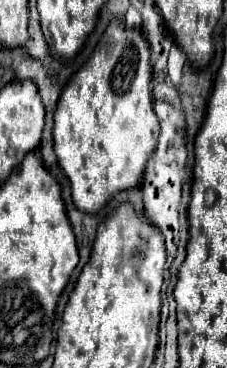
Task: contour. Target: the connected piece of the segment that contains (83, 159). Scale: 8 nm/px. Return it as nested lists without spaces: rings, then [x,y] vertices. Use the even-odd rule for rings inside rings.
[[[112,17],[90,59],[78,69],[74,77],[68,79],[54,113],[54,153],[62,171],[70,179],[74,205],[82,213],[96,213],[114,193],[140,185],[146,161],[150,159],[150,153],[154,153],[154,143],[158,141],[160,129],[156,113],[152,109],[150,83],[150,43],[146,41],[144,29],[132,29],[120,17]]]

